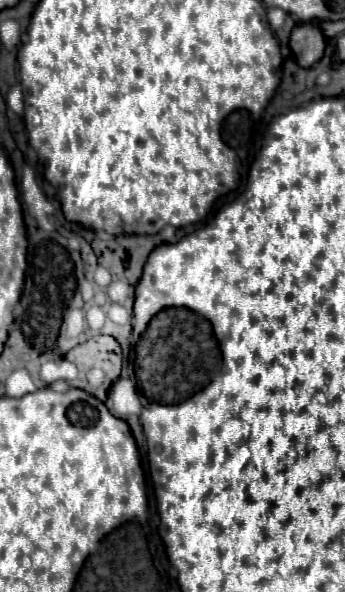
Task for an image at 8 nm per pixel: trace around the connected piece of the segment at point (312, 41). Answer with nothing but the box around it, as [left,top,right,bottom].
[290,23,326,69]

